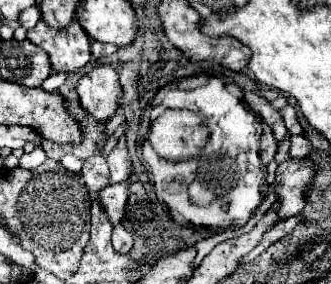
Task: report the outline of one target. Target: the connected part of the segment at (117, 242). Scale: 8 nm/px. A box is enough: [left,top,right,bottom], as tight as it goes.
[112,225,132,253]

